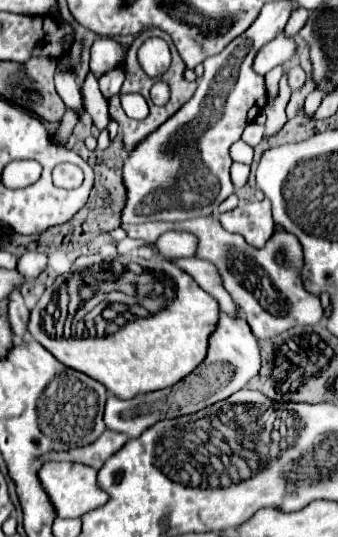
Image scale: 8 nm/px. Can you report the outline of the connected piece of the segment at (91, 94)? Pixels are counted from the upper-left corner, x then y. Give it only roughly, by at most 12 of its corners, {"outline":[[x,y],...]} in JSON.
{"outline":[[94,74],[82,86],[84,108],[94,126],[108,126],[108,102]]}

